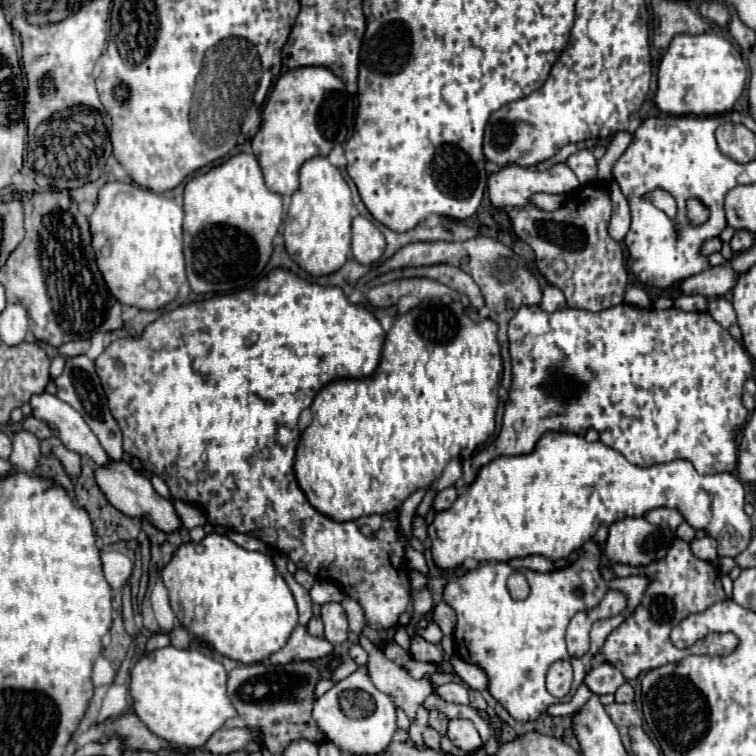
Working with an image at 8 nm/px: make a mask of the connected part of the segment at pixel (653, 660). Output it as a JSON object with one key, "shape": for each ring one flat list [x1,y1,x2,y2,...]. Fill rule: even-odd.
{"shape":[[680,537,672,541,672,547,664,559,642,567,642,573,652,579,642,605,616,631,612,631,612,635,608,635,604,647,596,653,598,663,606,661,618,667,628,681,636,679,640,673,678,661,678,657,672,655,672,627,678,625,686,615,700,613,710,605,726,599,716,567,708,561,696,559,690,551,690,545]]}

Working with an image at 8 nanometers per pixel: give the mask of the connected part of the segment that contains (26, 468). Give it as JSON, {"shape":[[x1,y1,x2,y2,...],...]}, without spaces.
{"shape":[[18,431,12,435,12,455,10,463,24,473,32,473,42,459,40,441,30,431]]}

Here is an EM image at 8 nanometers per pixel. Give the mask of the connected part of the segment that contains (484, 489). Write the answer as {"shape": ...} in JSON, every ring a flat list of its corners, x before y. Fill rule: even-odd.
{"shape":[[548,433,532,455,500,457,480,469,474,483,458,495,448,511,434,515,428,535,432,539,434,563,442,569,460,567,466,557,476,561,510,561,516,557,544,555,552,561,566,559,598,531,598,525,612,525,626,517,644,517,652,509,674,507,694,529,706,529,718,541,720,557,736,557,750,543,750,517,744,513,744,487,732,473,700,475,686,459,638,467,602,441,590,443,574,433]]}

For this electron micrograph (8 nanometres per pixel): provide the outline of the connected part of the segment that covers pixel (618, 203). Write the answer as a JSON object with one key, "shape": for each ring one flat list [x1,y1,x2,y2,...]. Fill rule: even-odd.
{"shape":[[614,181,610,183,610,197,612,197,612,219,608,233,612,235,612,239,624,241,626,233,630,231,630,209,628,209,628,201,624,199,620,187]]}

